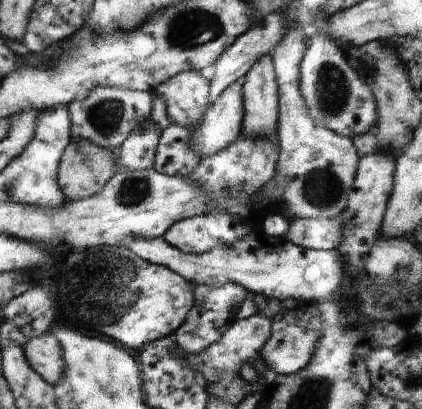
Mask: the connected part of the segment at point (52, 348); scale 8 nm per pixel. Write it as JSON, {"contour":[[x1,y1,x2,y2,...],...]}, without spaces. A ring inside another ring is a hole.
{"contour":[[45,334,36,337,25,349,32,366,49,383,57,385,63,381,67,373,67,357,65,347,55,335]]}

